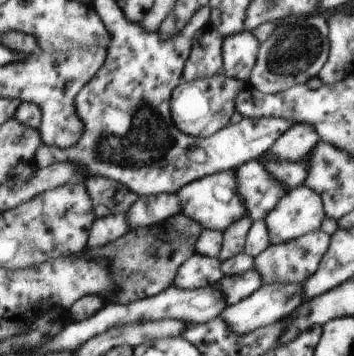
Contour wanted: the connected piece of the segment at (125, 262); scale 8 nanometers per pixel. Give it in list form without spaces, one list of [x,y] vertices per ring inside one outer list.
[[[179,212],[163,223],[129,230],[111,243],[94,248],[87,245],[79,253],[88,254],[93,258],[108,258],[111,267],[115,267],[117,271],[120,292],[110,298],[105,296],[103,301],[105,304],[127,305],[157,295],[173,286],[178,267],[196,252],[195,244],[203,230],[193,218]]]

